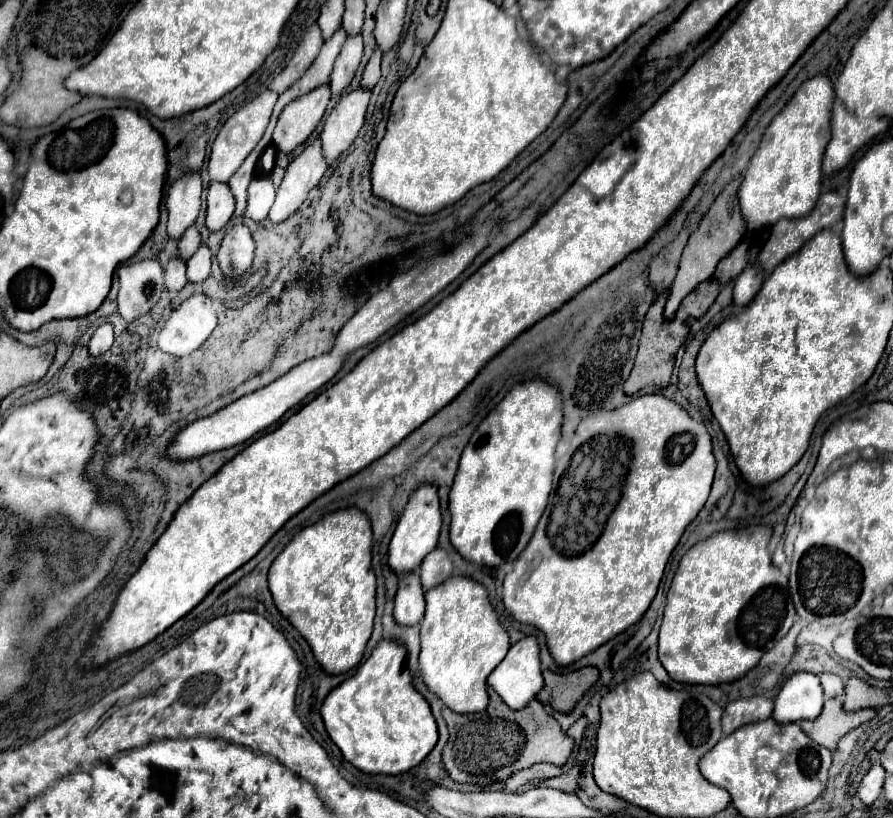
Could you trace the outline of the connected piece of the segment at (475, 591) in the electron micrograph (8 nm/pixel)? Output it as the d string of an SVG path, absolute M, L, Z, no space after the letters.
M451 576L447 582L425 594L427 608L421 622L419 674L429 692L441 698L457 714L483 712L489 704L487 676L497 668L509 650L509 636L489 604L487 590L465 576Z

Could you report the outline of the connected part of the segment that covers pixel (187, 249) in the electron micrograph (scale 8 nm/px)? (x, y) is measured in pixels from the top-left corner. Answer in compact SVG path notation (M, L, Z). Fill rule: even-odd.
M193 224L185 230L185 234L179 238L179 256L183 260L187 260L201 244L201 234L199 234L199 228Z

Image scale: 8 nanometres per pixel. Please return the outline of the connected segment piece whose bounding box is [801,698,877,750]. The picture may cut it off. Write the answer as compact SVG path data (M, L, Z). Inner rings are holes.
M831 698L831 700L825 700L821 716L815 720L803 720L801 728L817 744L821 744L829 750L835 750L837 742L845 734L849 734L853 728L869 722L875 716L877 716L877 710L873 710L873 708L865 708L865 710L857 710L857 712L845 712L843 700Z

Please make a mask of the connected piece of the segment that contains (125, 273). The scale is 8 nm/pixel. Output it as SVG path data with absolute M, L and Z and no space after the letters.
M139 260L119 268L119 314L131 322L147 314L163 292L163 268L157 260Z

